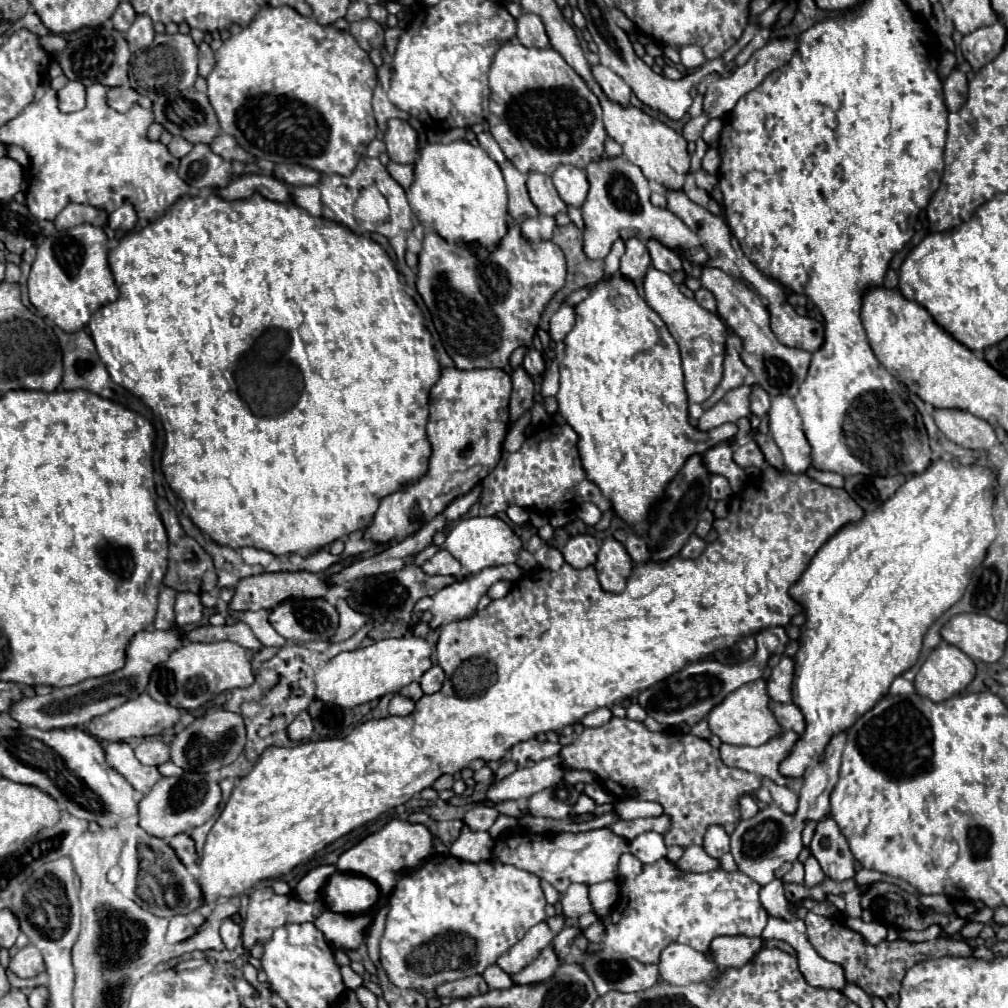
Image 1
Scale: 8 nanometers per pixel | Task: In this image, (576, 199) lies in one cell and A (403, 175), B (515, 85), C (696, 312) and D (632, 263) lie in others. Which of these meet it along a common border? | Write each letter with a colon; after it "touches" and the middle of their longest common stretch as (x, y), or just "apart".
A: apart
B: touches (569, 164)
C: apart
D: apart

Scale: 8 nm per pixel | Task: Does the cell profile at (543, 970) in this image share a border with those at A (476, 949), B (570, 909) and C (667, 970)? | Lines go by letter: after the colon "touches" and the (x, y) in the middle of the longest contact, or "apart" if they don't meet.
A: apart
B: apart
C: apart

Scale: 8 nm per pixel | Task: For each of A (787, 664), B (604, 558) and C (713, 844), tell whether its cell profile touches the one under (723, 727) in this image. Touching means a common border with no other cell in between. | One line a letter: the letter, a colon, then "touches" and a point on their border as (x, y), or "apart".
A: touches (766, 691)
B: apart
C: apart

